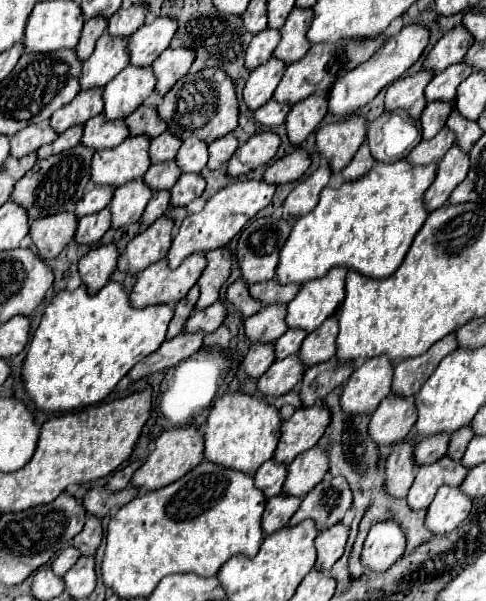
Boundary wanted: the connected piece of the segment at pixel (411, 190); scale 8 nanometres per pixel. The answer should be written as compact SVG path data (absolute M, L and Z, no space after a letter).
M404 158L394 164L376 162L368 174L354 182L344 182L340 188L326 186L318 206L296 220L282 248L278 282L306 284L322 278L334 266L346 266L376 280L394 274L430 214L424 210L424 194L436 178L436 168L438 164L412 166Z

